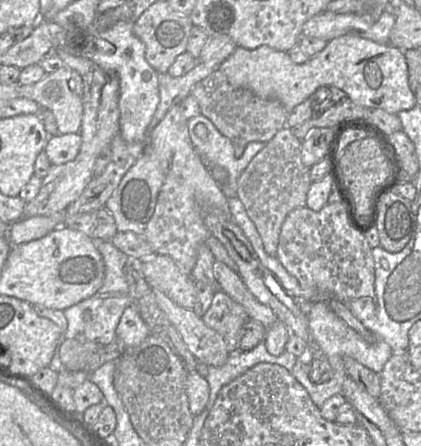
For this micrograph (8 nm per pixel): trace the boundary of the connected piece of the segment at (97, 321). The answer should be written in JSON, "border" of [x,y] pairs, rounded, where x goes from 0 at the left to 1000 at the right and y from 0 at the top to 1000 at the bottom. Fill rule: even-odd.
{"border":[[[223,536],[223,545],[242,572],[249,594],[249,617],[242,641],[216,666],[150,695],[159,715],[154,760],[197,749],[214,765],[254,774],[276,758],[276,733],[297,691],[311,684],[306,646],[299,628],[297,599],[306,587],[318,587],[304,572],[276,556],[261,538]],[[211,697],[216,717],[202,720],[197,704]]]}

